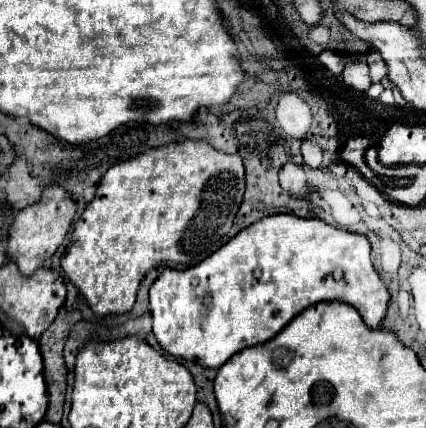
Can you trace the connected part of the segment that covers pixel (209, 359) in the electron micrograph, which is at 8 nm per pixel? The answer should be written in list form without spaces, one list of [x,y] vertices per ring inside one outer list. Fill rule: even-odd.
[[[291,214],[251,224],[191,270],[165,268],[149,290],[153,334],[161,348],[207,368],[219,368],[233,354],[271,340],[305,308],[329,300],[353,306],[375,330],[391,296],[375,272],[365,236]],[[205,294],[213,298],[209,312],[203,310]]]

